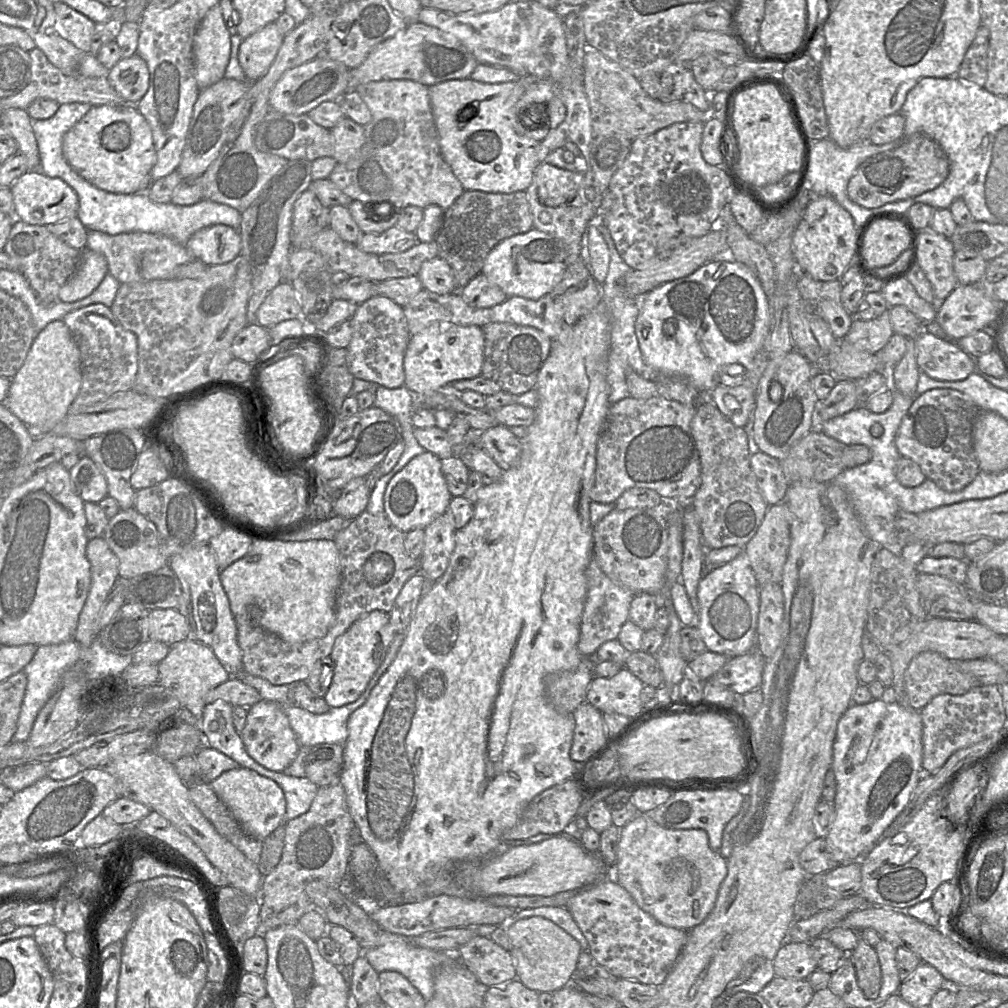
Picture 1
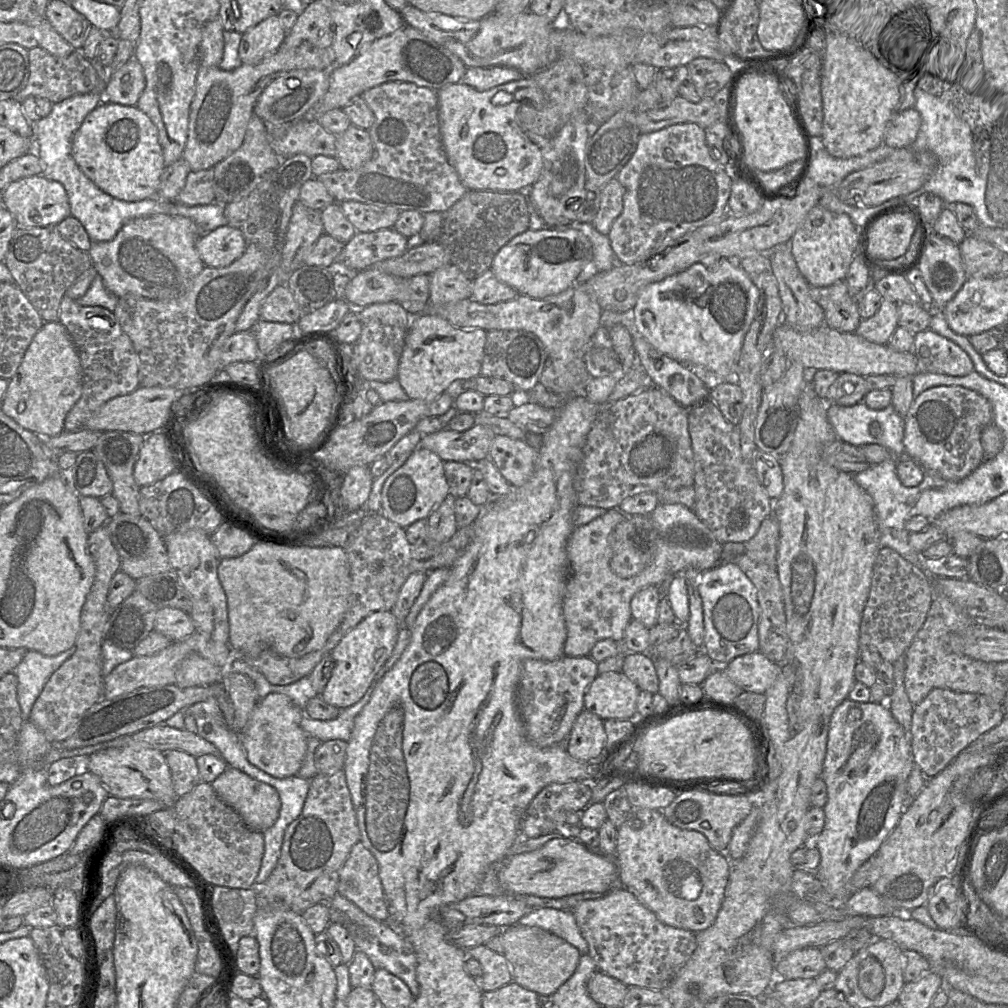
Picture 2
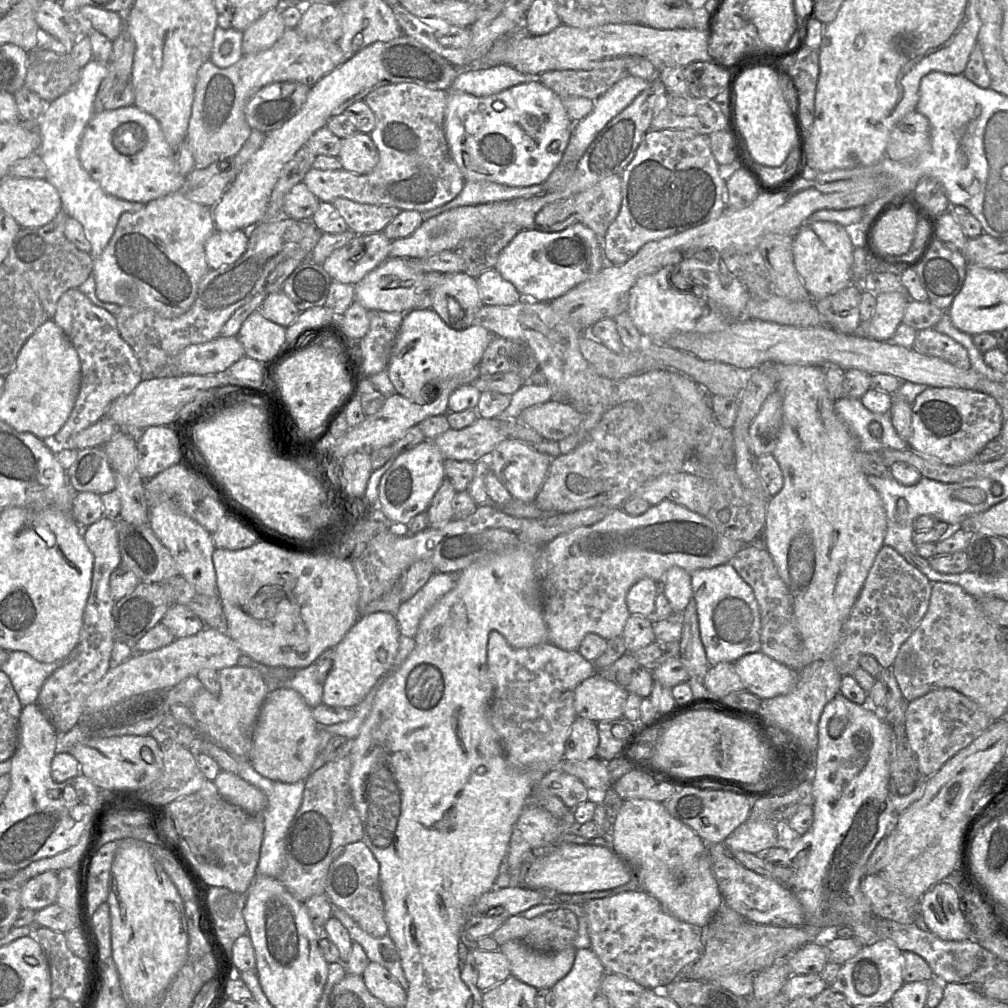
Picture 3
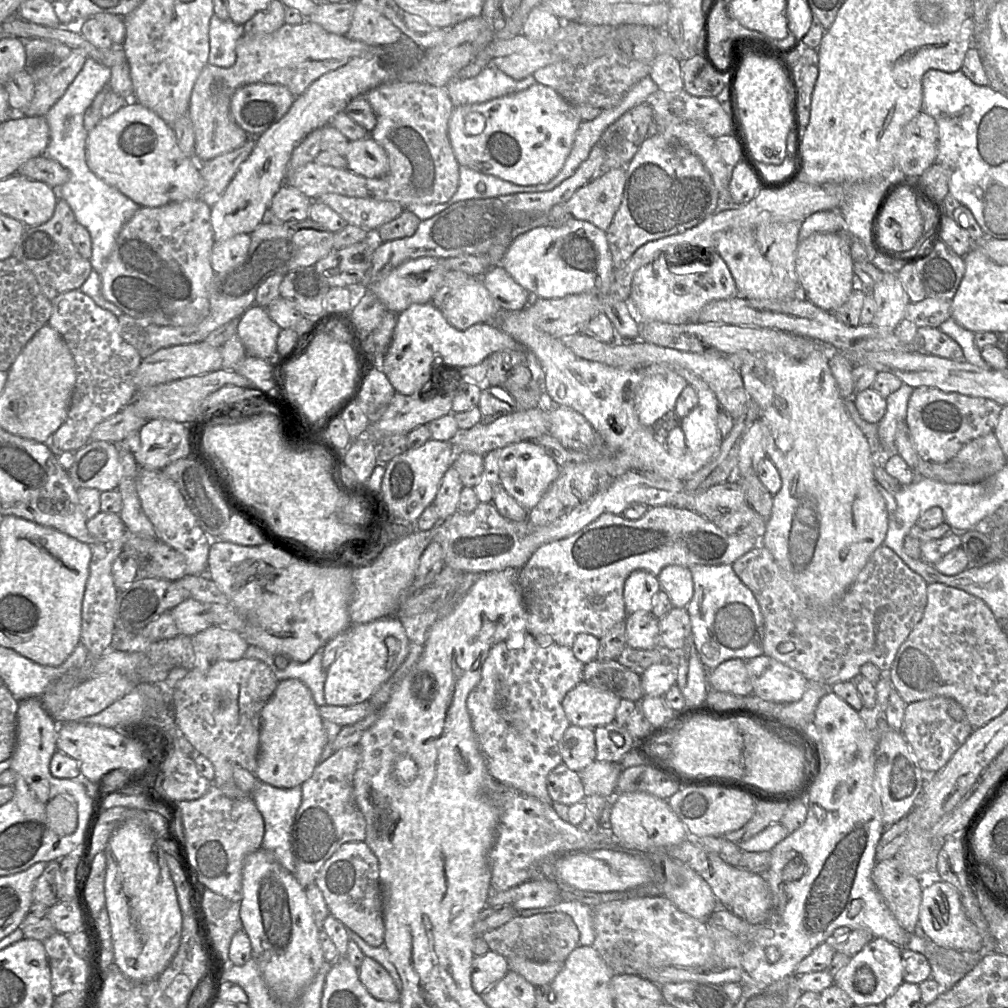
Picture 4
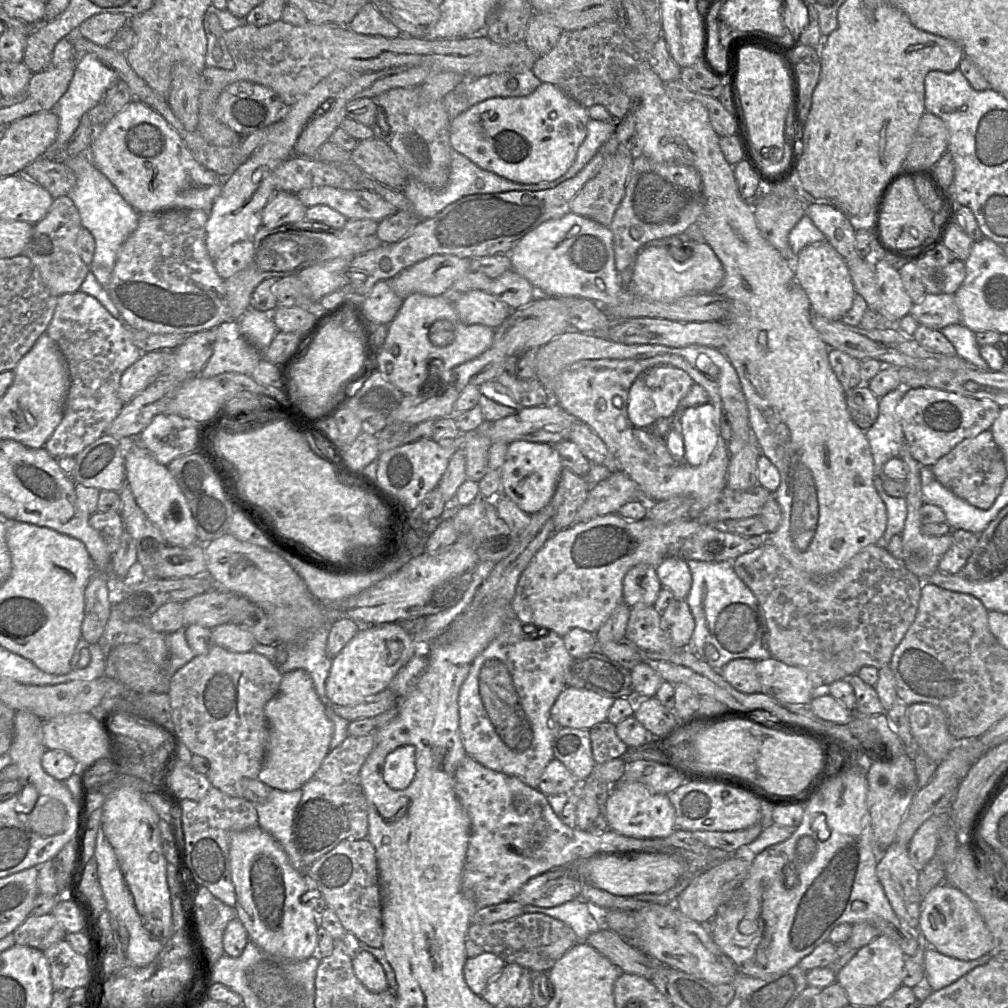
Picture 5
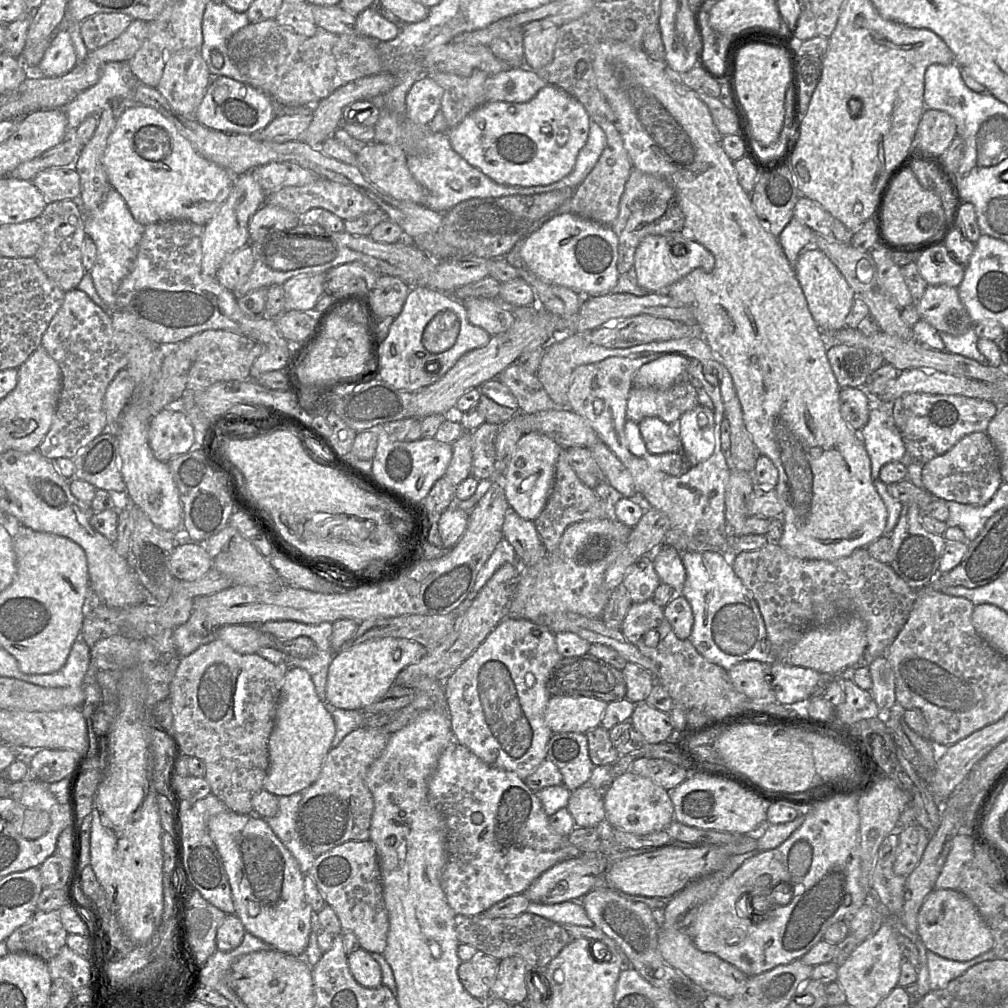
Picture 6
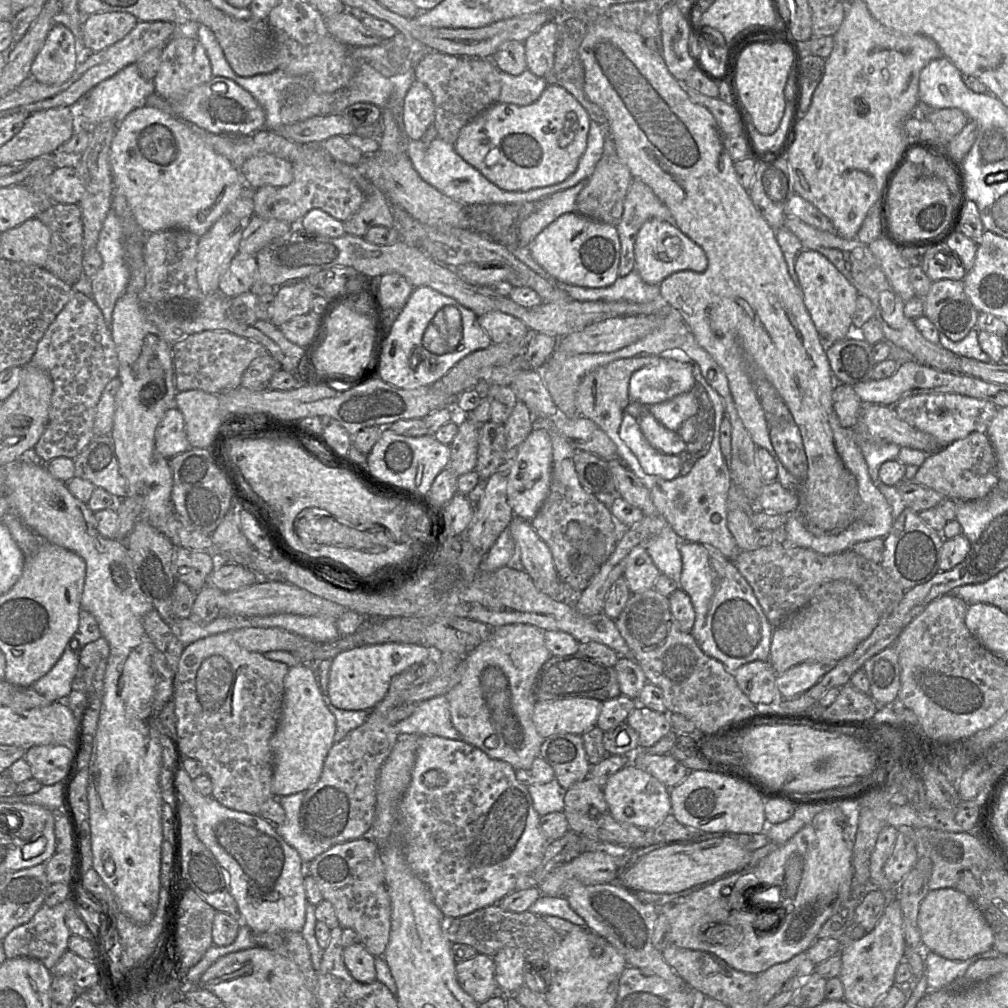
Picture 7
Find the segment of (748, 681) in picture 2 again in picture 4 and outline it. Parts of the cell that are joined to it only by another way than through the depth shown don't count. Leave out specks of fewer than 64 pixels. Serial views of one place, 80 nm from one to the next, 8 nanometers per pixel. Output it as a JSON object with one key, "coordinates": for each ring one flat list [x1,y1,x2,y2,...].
{"coordinates":[[767,655,747,660,746,667,753,694,770,702,799,701,809,682,799,671]]}

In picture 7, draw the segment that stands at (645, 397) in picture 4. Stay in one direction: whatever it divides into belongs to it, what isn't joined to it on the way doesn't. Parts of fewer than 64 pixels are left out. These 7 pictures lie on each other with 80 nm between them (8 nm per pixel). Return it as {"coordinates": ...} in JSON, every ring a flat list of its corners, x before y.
{"coordinates":[[694,389,658,404,643,405,638,401,630,401,625,412,638,420,649,412,666,428,678,431,685,420,699,414,699,402]]}

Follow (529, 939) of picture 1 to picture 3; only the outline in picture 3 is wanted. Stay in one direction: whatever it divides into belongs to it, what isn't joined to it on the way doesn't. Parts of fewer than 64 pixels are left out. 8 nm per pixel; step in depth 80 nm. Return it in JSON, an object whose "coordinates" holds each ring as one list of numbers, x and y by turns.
{"coordinates":[[510,940,500,946,507,957,512,975,536,989,553,988,572,969,577,949,545,952,521,940]]}

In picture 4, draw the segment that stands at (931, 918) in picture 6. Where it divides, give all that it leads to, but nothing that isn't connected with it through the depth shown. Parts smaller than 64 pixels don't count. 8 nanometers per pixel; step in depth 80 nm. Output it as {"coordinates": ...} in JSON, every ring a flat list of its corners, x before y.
{"coordinates":[[937,879,922,889,919,924,936,945,967,952,983,951,983,941,975,925,966,916,958,892,949,883]]}

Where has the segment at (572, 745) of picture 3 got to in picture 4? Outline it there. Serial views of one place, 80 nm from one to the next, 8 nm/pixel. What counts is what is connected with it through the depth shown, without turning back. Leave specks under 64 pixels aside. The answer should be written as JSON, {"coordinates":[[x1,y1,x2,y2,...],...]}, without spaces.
{"coordinates":[[570,725,561,741,562,763,579,773,596,760,595,756,594,729]]}

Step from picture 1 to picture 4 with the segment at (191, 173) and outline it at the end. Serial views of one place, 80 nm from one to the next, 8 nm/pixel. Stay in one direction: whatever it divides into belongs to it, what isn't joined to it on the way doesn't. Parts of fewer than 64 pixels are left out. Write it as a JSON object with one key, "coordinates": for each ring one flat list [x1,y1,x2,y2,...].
{"coordinates":[[307,20,298,25,285,23,270,34,245,33,236,43,235,64,223,68,208,63,194,85,188,115,195,133,194,156,197,163,231,152,249,139,250,136,234,121,230,112,230,101,238,88,255,83,276,84,286,87,294,97,298,97,322,75,364,56,372,47,345,35,329,33]]}

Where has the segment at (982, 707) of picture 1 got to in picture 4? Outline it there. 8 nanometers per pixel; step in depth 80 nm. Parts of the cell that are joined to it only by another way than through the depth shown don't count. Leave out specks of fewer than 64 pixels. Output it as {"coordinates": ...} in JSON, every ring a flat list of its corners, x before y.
{"coordinates":[[936,696,906,705,902,734,924,772,937,772,973,732,962,706,952,698]]}

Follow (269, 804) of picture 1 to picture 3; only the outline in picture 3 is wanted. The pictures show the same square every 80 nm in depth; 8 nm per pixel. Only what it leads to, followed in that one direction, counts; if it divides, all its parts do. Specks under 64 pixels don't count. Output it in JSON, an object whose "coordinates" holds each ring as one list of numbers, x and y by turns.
{"coordinates":[[220,771,213,782,223,799,249,814,261,814,268,804,266,795,238,774]]}

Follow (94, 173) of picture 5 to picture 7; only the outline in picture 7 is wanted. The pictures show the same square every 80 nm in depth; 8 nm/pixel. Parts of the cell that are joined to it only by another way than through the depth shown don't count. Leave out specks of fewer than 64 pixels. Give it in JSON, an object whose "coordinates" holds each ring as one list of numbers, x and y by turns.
{"coordinates":[[113,210,108,212,104,220,96,248,101,256,102,266,91,278,87,275,82,275,72,287,75,291,82,292,92,298,100,308,106,324,111,328,113,309,118,299,124,293,130,278,130,271,124,258,123,227,120,219]]}

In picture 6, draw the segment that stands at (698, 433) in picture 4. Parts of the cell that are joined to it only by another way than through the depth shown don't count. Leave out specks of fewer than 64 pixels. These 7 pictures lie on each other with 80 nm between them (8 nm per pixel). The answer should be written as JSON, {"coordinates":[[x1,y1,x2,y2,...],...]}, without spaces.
{"coordinates":[[697,404,680,417,676,430,682,452,692,463,703,462,712,455,715,447,712,409]]}

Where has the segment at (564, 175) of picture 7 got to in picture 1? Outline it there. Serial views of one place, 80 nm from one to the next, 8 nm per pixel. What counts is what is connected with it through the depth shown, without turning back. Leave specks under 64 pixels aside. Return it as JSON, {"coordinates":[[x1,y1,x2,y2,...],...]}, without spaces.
{"coordinates":[[470,78,444,81,429,87,432,113,442,156,465,190,488,193,526,191,539,166,540,142,526,137,515,125,515,108,524,94,518,81,488,84]]}

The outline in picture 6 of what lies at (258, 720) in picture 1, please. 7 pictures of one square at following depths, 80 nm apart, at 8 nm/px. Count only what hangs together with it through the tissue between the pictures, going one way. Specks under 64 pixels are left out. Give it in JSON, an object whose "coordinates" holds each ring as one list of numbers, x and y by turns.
{"coordinates":[[290,667,283,680,268,741,269,767,264,789,279,797,302,792,313,784,332,748,335,730,334,720,319,699,310,674,303,668]]}

